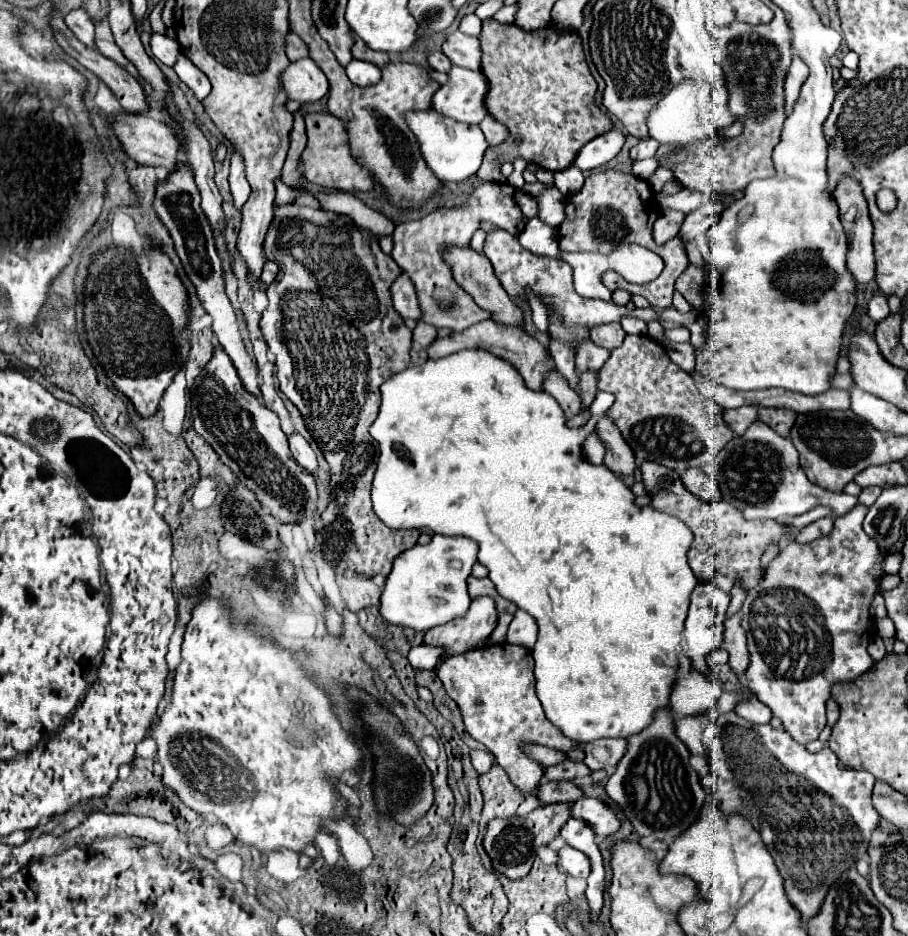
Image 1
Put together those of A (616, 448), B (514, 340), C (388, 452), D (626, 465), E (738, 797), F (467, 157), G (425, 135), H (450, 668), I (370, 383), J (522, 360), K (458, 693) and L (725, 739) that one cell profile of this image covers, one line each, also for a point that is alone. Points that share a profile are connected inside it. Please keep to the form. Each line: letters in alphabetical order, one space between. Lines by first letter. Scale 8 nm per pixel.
A D
B J
C
E L
F G
H K
I

